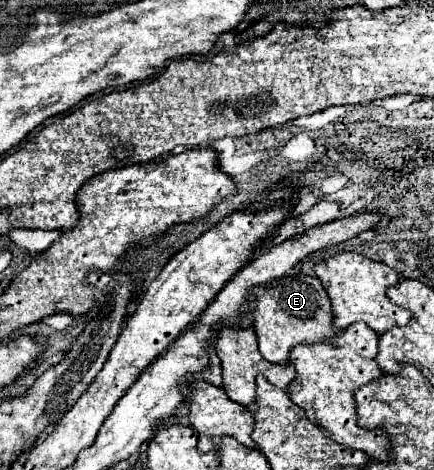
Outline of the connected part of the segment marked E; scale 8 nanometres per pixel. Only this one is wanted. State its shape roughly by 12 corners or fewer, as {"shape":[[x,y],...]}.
{"shape":[[317,276],[255,288],[253,328],[267,362],[335,336]]}

